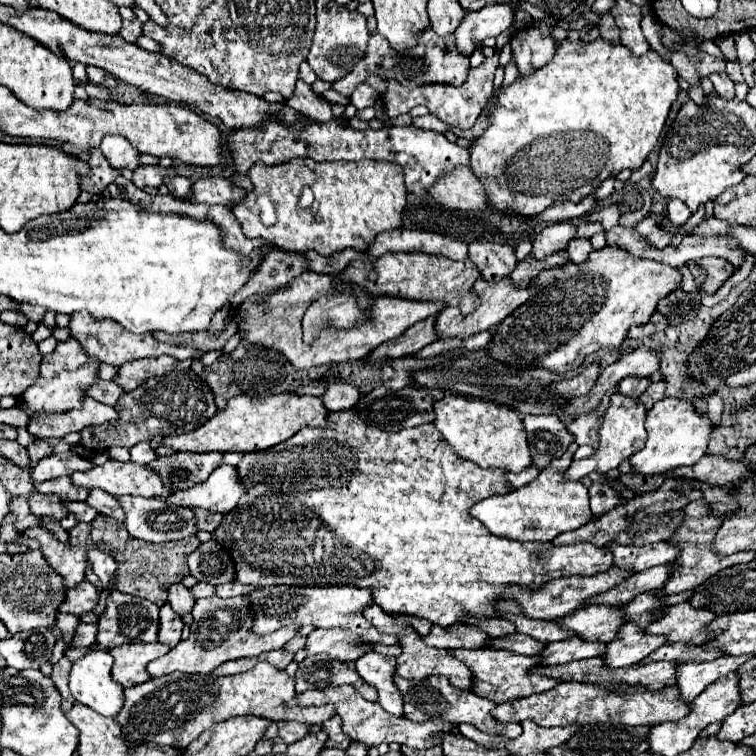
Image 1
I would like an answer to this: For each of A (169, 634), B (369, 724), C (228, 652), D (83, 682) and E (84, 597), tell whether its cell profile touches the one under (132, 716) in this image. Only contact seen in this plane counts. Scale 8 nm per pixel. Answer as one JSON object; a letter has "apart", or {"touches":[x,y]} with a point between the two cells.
{"A":"apart","B":{"touches":[310,705]},"C":{"touches":[182,672]},"D":{"touches":[122,704]},"E":"apart"}

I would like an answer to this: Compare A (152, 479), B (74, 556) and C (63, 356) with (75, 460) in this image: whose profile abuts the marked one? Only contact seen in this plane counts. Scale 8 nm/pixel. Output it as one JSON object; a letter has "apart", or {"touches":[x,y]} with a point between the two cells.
{"A":{"touches":[82,471]},"B":"apart","C":"apart"}

